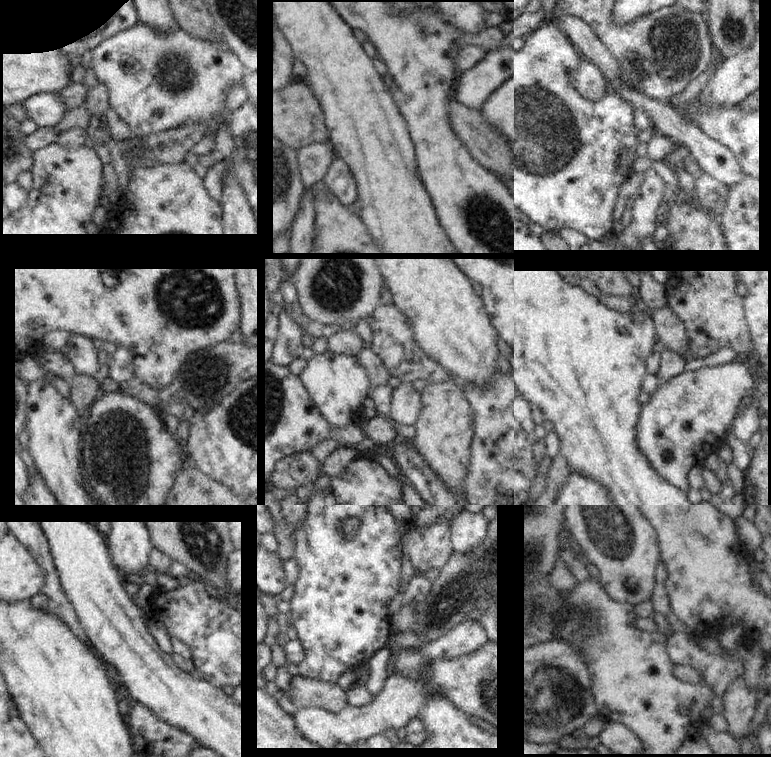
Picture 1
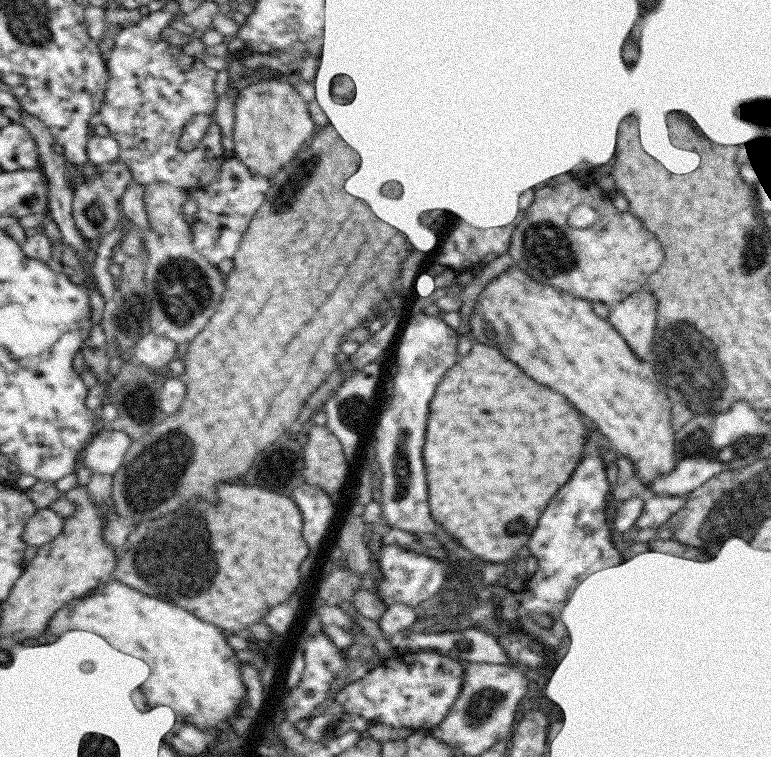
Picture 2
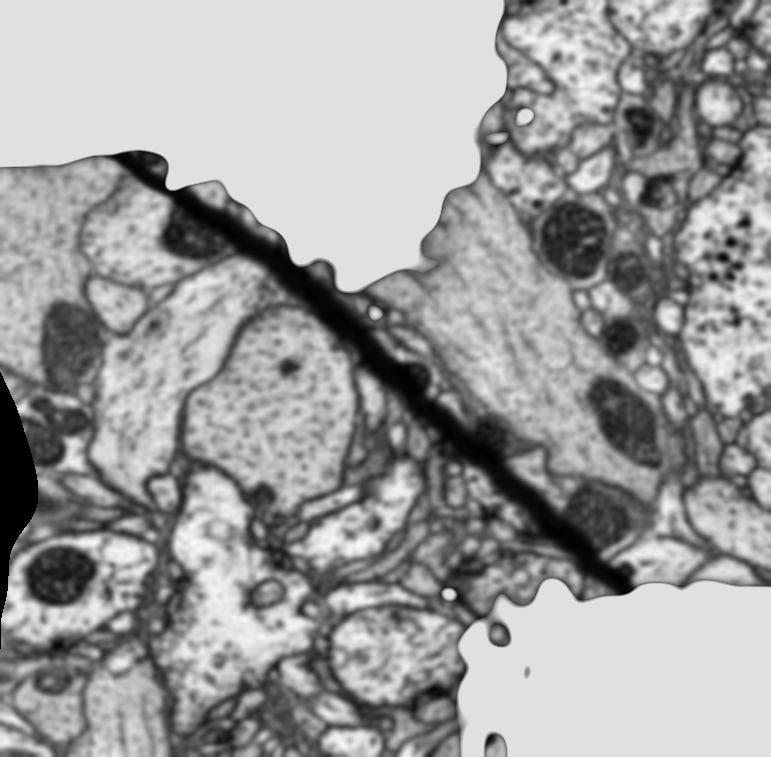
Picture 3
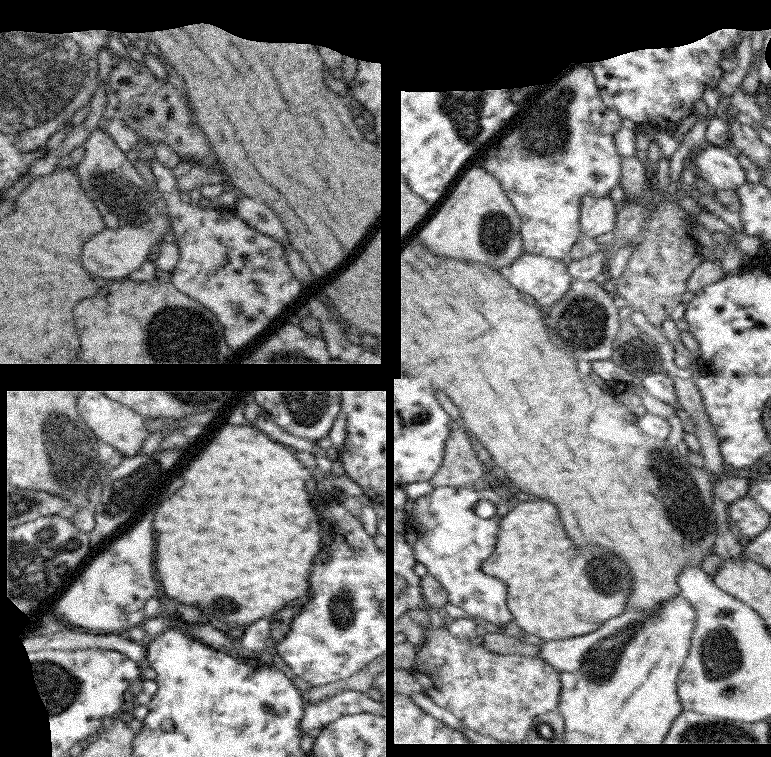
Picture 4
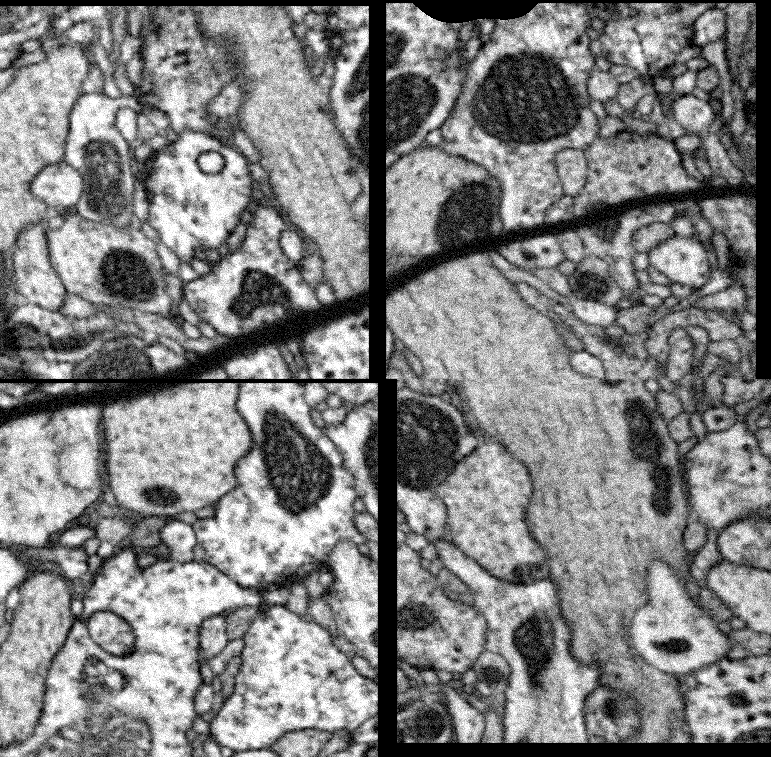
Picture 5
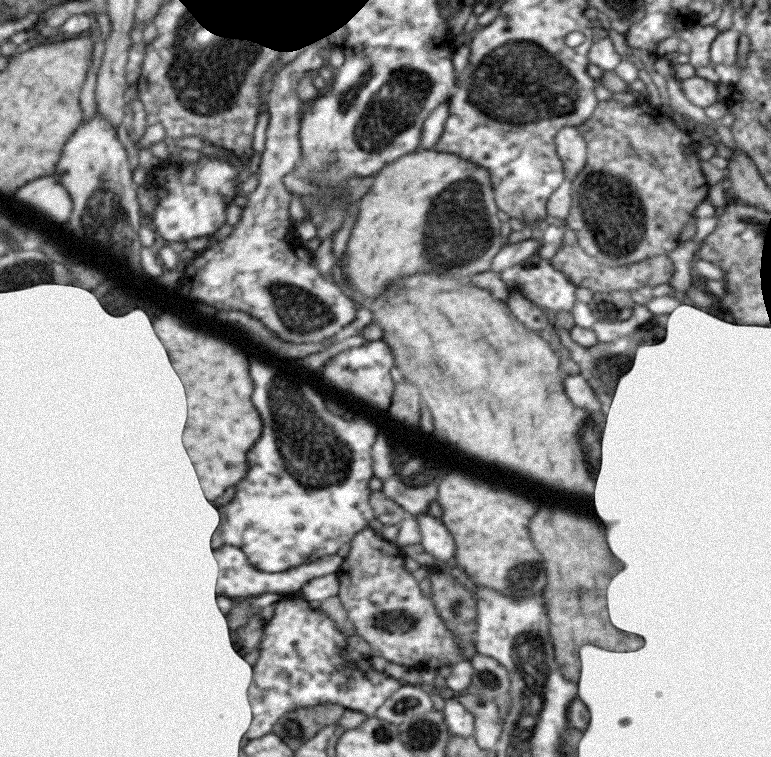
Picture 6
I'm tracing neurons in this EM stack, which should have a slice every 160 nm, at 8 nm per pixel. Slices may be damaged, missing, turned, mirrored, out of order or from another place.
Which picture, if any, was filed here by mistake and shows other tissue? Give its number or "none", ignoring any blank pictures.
1

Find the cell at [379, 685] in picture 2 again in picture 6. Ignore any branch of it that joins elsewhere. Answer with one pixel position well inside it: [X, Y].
[302, 661]

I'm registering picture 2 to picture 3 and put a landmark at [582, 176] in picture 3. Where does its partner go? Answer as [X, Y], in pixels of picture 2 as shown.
[165, 232]

